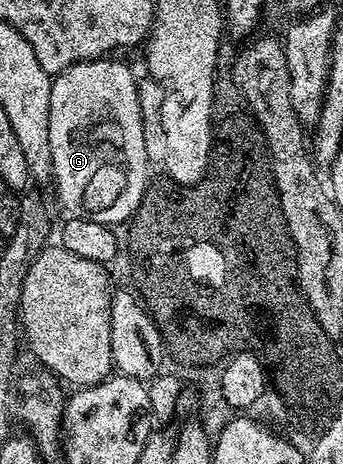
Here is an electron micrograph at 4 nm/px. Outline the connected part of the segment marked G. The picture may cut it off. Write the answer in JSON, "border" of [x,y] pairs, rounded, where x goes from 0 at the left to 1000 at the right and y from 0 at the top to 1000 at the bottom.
{"border":[[[297,123],[289,127],[259,127],[251,136],[222,136],[207,140],[192,153],[155,170],[155,190],[149,192],[149,235],[146,235],[146,321],[149,347],[155,349],[152,392],[166,394],[163,425],[184,440],[207,440],[224,459],[242,457],[245,470],[265,476],[289,476],[321,485],[362,483],[385,472],[399,455],[399,444],[411,438],[423,420],[423,407],[437,392],[434,379],[434,330],[423,321],[423,256],[408,248],[411,205],[399,198],[399,170],[388,164],[388,153],[364,136],[350,136],[341,123]]]}

